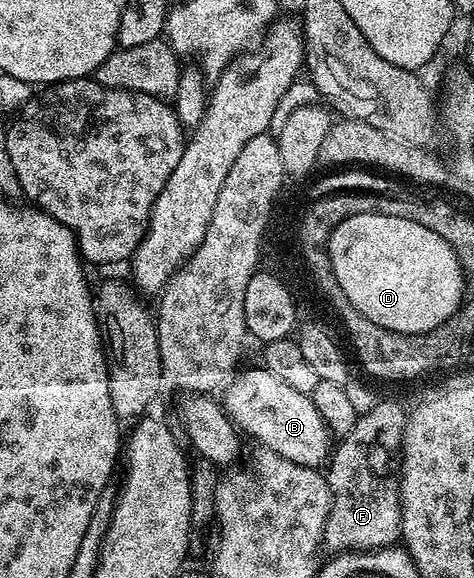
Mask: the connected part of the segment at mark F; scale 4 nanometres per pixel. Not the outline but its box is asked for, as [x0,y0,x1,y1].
[324,402,401,552]

